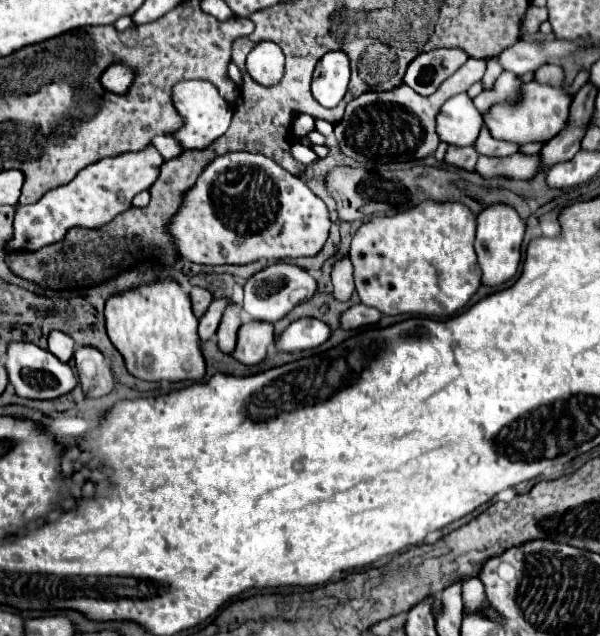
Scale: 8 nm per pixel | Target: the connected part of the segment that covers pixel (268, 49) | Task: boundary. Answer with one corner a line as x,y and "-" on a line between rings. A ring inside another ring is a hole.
260,42
246,60
248,74
262,86
278,84
284,76
284,54
274,42

